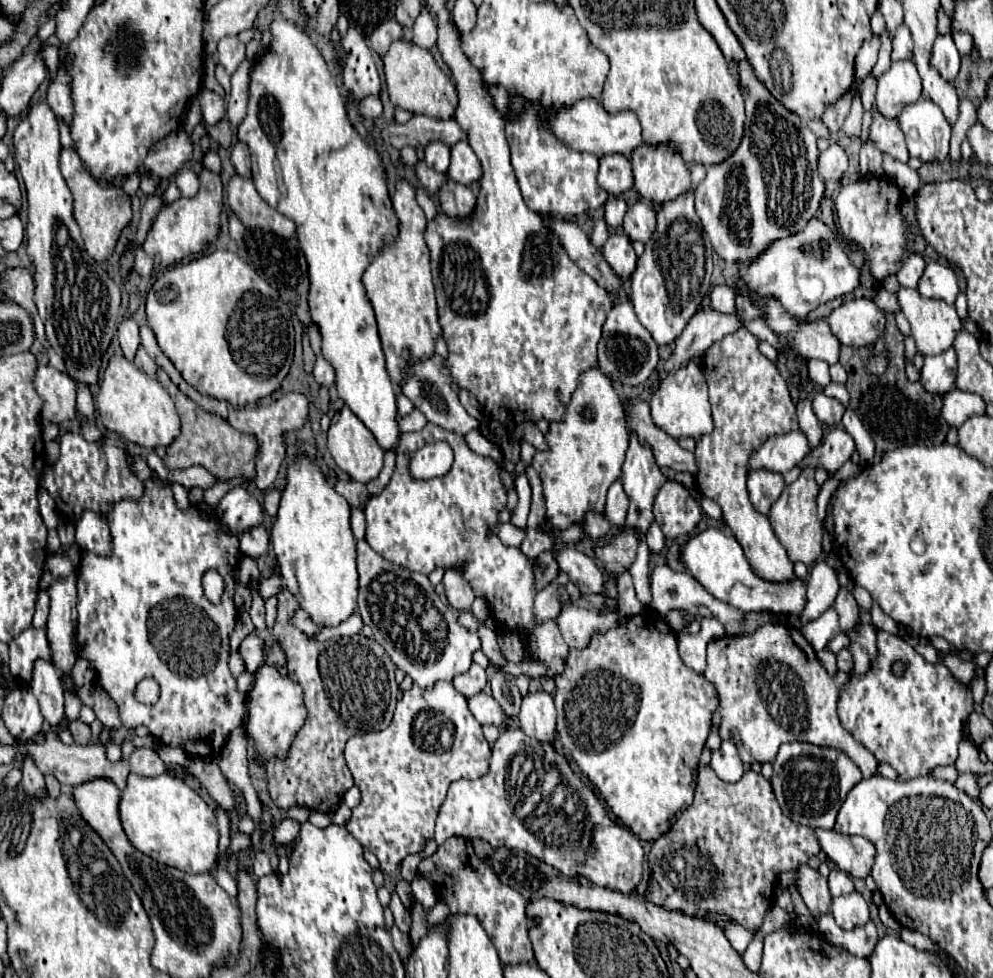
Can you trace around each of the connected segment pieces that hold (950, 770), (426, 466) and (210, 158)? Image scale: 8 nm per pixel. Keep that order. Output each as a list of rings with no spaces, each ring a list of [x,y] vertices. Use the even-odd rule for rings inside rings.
[[[950,765],[950,767],[936,767],[934,771],[930,771],[930,775],[932,775],[932,777],[936,777],[936,779],[956,781],[956,775],[958,775],[958,771],[956,771],[956,767],[954,767],[954,765]]]
[[[448,443],[426,445],[410,455],[410,473],[414,479],[442,477],[452,467],[452,449]]]
[[[211,150],[204,155],[204,161],[202,161],[202,165],[204,165],[206,169],[216,173],[220,173],[222,169],[221,159],[218,153]]]

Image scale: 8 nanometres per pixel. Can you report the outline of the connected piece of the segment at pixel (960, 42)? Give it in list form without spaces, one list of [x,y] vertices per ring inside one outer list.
[[[954,31],[952,37],[954,37],[954,41],[956,41],[956,47],[958,47],[960,55],[962,55],[962,57],[970,57],[970,53],[972,53],[972,49],[974,49],[970,35],[960,33],[960,31]]]

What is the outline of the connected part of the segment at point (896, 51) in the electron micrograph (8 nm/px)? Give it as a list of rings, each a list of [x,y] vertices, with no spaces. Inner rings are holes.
[[[900,25],[892,39],[892,61],[912,59],[912,37],[906,25]]]

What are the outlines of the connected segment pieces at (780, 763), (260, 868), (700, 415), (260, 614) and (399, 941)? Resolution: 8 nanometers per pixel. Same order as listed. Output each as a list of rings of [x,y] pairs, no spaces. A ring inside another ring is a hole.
[[[784,743],[772,765],[772,787],[782,811],[792,821],[806,827],[832,829],[838,809],[846,801],[848,791],[862,779],[858,765],[844,751],[818,747],[812,743]]]
[[[258,849],[254,855],[254,875],[260,879],[262,875],[270,875],[270,873],[272,873],[272,867],[270,867],[268,855],[262,849]]]
[[[686,363],[670,371],[660,381],[658,389],[652,393],[650,409],[652,409],[654,423],[674,439],[680,439],[680,437],[700,439],[702,435],[708,435],[712,431],[712,415],[710,415],[706,379],[702,375],[702,369],[694,363]]]
[[[252,579],[250,581],[250,591],[252,591],[252,607],[250,607],[250,617],[252,617],[252,623],[256,625],[256,629],[266,629],[266,621],[264,621],[264,597],[258,593],[258,583],[260,579]]]
[[[396,925],[392,926],[390,933],[396,951],[400,958],[405,961],[412,952],[412,944],[410,944],[408,935],[403,934]]]

